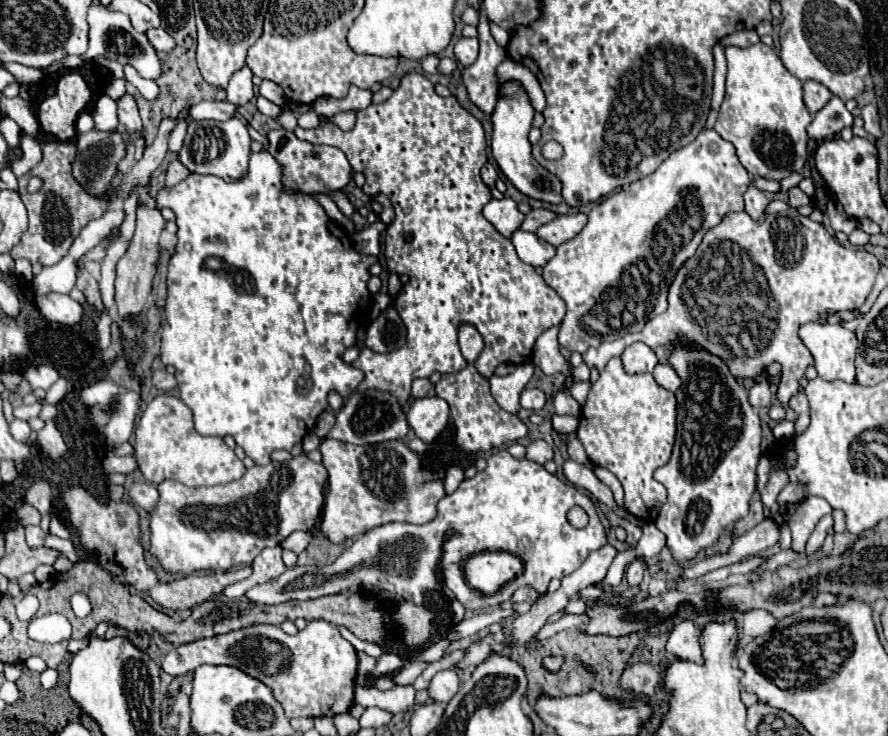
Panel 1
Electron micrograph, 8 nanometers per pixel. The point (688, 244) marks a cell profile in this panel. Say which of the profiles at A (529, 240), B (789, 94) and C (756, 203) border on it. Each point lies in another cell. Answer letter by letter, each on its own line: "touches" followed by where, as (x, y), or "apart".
A: touches (551, 258)
B: touches (734, 151)
C: touches (743, 195)

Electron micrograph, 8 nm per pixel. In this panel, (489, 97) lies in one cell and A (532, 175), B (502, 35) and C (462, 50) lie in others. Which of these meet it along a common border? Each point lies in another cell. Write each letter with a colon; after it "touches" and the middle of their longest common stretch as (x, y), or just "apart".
A: touches (496, 100)
B: touches (493, 37)
C: touches (477, 55)

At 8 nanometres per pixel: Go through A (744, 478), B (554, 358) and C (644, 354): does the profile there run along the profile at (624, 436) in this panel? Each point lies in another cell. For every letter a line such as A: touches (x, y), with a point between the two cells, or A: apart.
A: touches (669, 458)
B: apart
C: touches (628, 372)

